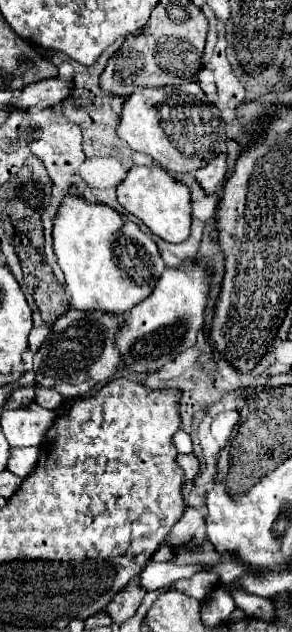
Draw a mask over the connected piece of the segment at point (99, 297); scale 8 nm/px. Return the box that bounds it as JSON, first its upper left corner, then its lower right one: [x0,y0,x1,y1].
[54,198,164,316]

